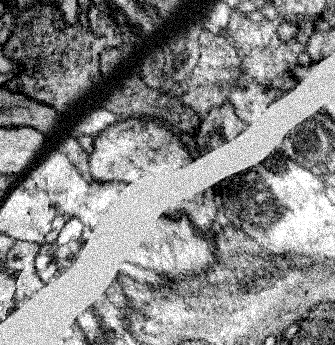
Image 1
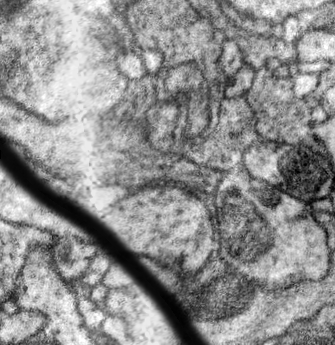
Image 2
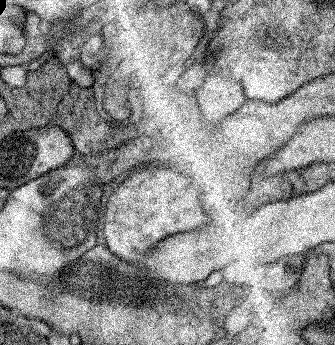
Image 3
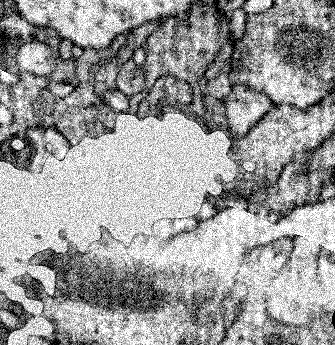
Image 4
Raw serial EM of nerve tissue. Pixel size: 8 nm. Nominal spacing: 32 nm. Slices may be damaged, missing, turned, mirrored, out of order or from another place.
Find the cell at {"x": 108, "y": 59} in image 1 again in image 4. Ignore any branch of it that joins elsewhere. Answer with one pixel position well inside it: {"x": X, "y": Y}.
{"x": 244, "y": 109}

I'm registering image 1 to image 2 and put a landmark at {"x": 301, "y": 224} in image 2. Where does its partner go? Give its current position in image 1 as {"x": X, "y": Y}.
{"x": 316, "y": 202}

